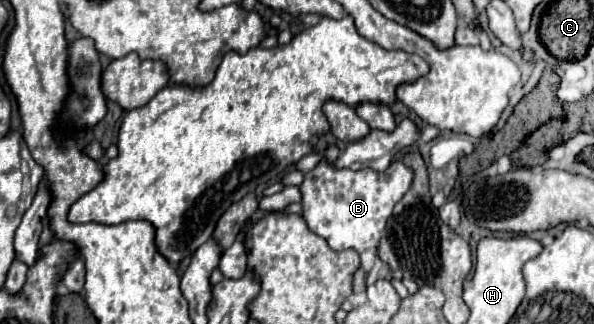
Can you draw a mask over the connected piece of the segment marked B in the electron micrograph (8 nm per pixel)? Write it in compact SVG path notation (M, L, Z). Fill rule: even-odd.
M323 160L315 170L305 174L305 182L301 184L303 218L315 234L327 240L331 250L353 248L361 254L379 244L393 206L411 188L413 178L413 168L405 166L403 162L393 162L381 176L373 170L337 170Z

